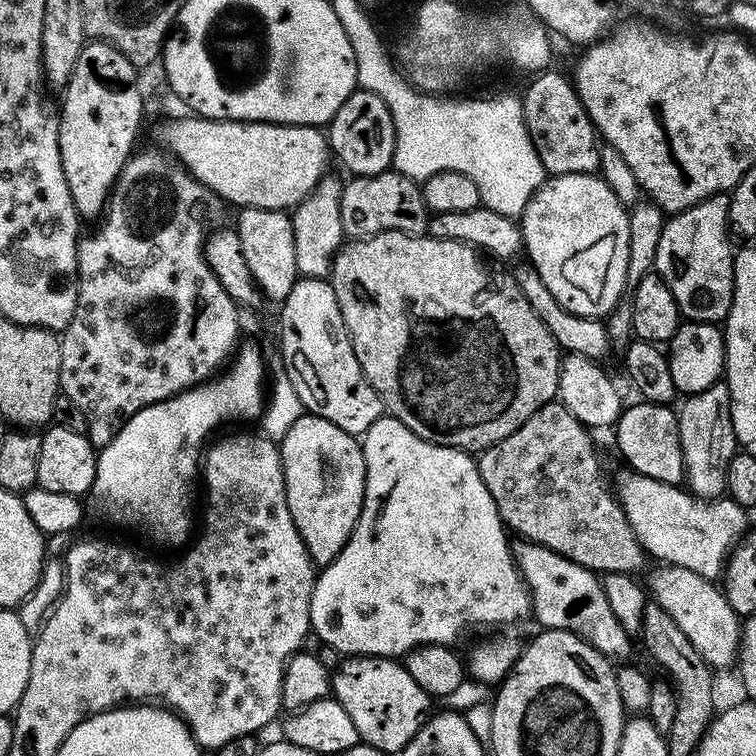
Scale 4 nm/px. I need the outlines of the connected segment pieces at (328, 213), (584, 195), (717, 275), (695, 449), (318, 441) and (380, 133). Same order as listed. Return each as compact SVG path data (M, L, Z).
M326 174L314 186L312 193L295 208L291 209L292 229L294 230L294 262L300 276L327 277L332 270L332 260L345 243L342 230L342 190L345 181L332 174Z
M566 174L545 179L526 202L526 210L518 217L520 233L524 235L523 251L536 268L550 293L570 314L604 318L621 303L628 283L628 251L630 230L625 205L599 175Z
M727 195L711 196L686 210L669 215L664 221L654 272L666 282L666 286L670 286L670 294L674 294L674 302L678 302L678 310L685 321L719 325L730 314L734 298L734 247L728 223L728 202Z
M718 382L706 390L691 393L685 400L688 401L678 408L676 421L682 442L687 491L701 498L723 497L726 492L726 470L730 470L730 458L734 458L738 451L728 385Z
M305 414L290 426L278 447L294 526L313 565L328 564L346 546L364 505L366 466L361 441L326 418Z
M355 90L338 107L338 112L334 118L326 125L326 139L331 155L348 171L352 176L377 176L392 168L392 159L394 158L394 118L390 118L390 110L378 94L370 94L363 90Z

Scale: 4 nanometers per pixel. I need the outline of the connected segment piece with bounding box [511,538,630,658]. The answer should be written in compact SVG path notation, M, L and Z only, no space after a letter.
M523 538L517 539L511 550L516 569L528 588L531 615L536 615L541 629L572 632L605 658L627 654L630 634L620 625L618 618L614 618L614 610L610 610L610 604L606 602L601 577L595 571L578 566L578 562Z

